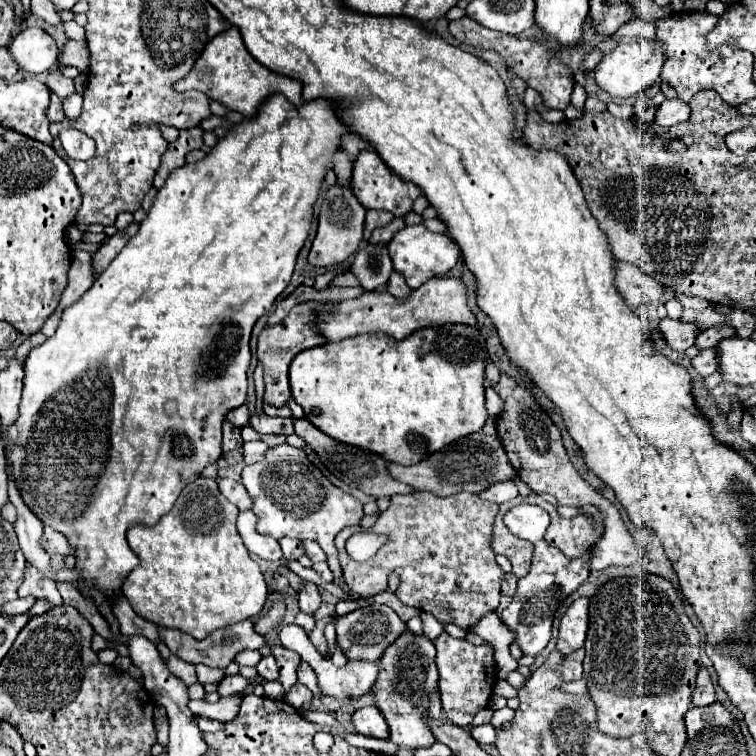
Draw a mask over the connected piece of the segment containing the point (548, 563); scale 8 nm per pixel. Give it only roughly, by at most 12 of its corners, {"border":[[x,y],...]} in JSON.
{"border":[[544,540],[500,614],[524,654],[550,642],[560,602],[590,574]]}

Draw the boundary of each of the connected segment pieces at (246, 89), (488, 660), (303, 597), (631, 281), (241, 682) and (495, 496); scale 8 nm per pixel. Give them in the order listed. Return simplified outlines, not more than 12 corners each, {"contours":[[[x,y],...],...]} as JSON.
{"contours":[[[236,26],[212,38],[174,88],[256,116],[272,94],[302,104],[302,82],[248,54]],[[442,632],[444,714],[468,728],[494,686],[494,648]],[[304,582],[298,592],[300,610],[314,614],[320,606],[316,584]],[[626,262],[616,286],[632,306],[658,306],[662,284]],[[236,674],[226,676],[220,686],[220,696],[244,694],[250,680]],[[498,482],[480,494],[484,500],[502,504],[514,500],[514,482]]]}

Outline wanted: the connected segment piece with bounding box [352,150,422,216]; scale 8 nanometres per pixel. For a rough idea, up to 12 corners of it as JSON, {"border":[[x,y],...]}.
{"border":[[362,150],[352,190],[364,208],[410,212],[422,194],[374,150]]}

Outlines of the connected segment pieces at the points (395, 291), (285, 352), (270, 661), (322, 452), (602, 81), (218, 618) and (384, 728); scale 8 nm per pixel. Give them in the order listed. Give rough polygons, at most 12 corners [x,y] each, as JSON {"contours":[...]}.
{"contours":[[[392,272],[388,292],[406,298],[412,290],[402,274]],[[304,302],[258,338],[264,404],[292,400],[288,366],[324,340],[310,316],[326,304]],[[264,656],[258,674],[264,680],[278,680],[274,656]],[[306,418],[296,434],[324,466],[374,498],[412,494],[368,450],[332,440]],[[622,42],[594,68],[610,96],[630,98],[658,82],[666,56]],[[216,480],[126,536],[134,612],[198,640],[268,588]],[[376,706],[352,714],[358,734],[388,738],[388,722]]]}

